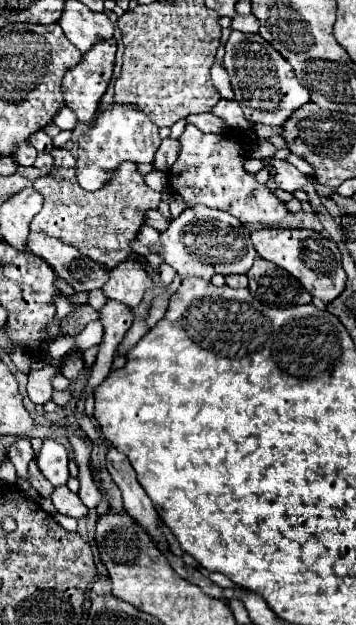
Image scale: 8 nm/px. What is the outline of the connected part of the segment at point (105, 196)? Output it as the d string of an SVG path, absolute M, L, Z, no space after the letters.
M54 148L50 154L56 160L56 172L34 182L34 188L44 196L44 208L30 222L30 230L60 238L106 268L114 268L122 260L134 256L130 242L136 238L144 222L144 210L158 208L160 192L150 190L144 184L134 162L118 166L118 170L114 170L114 178L100 190L82 190L74 178L76 158L64 148Z

